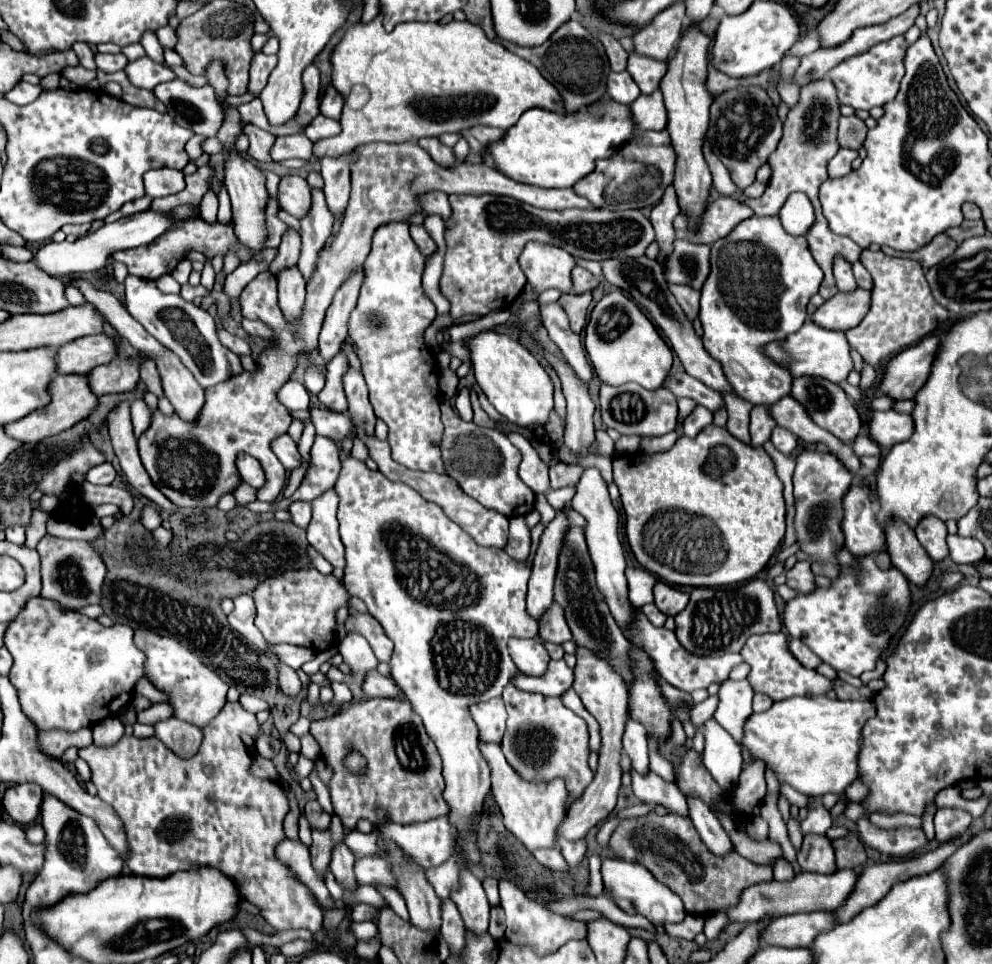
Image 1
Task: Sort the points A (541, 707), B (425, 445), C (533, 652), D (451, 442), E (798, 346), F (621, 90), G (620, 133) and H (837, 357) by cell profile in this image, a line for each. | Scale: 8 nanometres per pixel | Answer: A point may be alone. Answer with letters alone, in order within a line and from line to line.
A
B
C
D
E H
F
G

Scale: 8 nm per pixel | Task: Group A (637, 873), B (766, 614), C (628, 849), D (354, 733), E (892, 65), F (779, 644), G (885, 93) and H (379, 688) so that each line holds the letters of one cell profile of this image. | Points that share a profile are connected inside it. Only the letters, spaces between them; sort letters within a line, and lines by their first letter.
A
B
C
D
E G
F
H

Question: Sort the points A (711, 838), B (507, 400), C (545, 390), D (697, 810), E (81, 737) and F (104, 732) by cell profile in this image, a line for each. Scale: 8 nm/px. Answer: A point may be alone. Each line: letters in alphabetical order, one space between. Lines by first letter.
A D
B C
E
F

